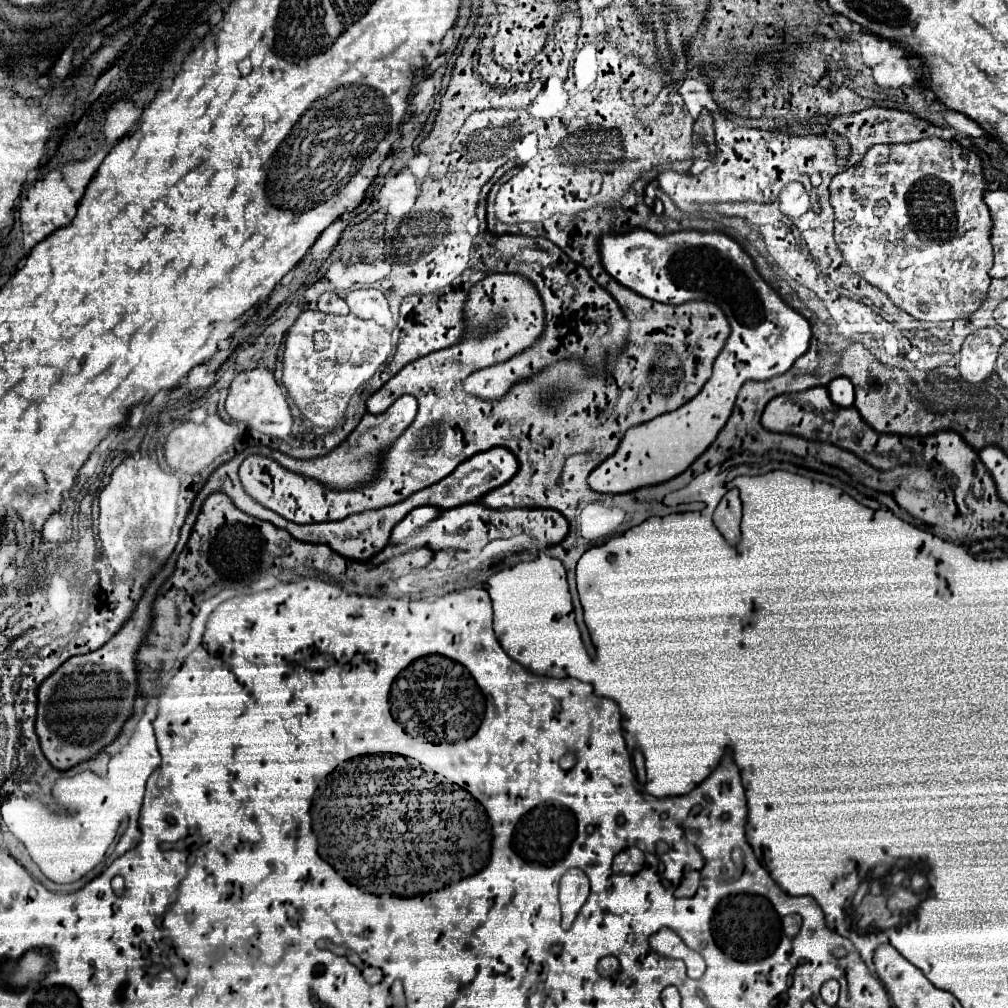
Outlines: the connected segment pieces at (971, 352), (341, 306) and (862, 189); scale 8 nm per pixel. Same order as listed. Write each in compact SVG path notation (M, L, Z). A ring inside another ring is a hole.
M980 328L978 332L970 334L960 350L958 370L962 378L970 384L978 384L988 376L974 376L974 374L992 374L998 350L1004 338L996 328Z
M326 292L318 298L318 310L324 314L336 314L336 316L346 316L348 314L348 304L344 302L344 298L340 298L338 294Z
M922 138L916 140L912 144L876 144L872 148L868 148L868 152L864 154L864 158L854 164L852 168L836 174L830 182L830 204L836 212L834 218L834 240L838 244L838 250L842 252L844 262L866 282L870 282L872 286L876 286L878 290L882 290L898 308L902 308L904 312L908 312L910 316L914 316L916 320L922 322L948 322L948 320L958 320L958 318L968 318L972 316L984 302L988 286L990 286L990 268L992 268L992 214L988 212L988 206L984 202L984 194L986 194L988 182L984 178L984 170L982 170L982 158L972 152L972 150L964 150L952 142L946 142L942 138Z

